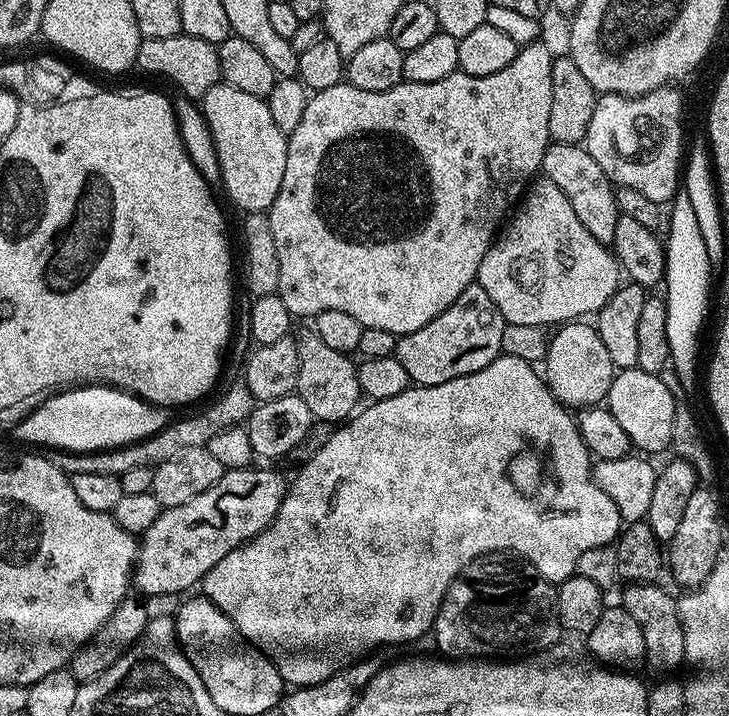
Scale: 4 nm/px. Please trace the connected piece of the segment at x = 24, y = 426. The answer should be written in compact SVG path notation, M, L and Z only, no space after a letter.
M111 386L68 389L37 405L31 412L14 430L18 439L28 446L48 445L54 450L74 453L90 453L139 442L159 433L172 420L169 407L150 404Z

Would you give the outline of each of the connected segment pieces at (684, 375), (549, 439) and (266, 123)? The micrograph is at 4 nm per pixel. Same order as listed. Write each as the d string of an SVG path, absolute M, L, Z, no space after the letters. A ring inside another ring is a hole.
M684 190L679 191L676 196L673 197L673 200L670 204L670 220L666 222L666 228L668 224L668 238L665 237L664 245L665 245L665 279L664 279L664 287L666 286L666 290L664 290L664 297L667 302L667 314L666 314L666 338L669 339L669 347L670 347L670 368L671 371L674 372L675 376L679 380L679 384L683 391L688 392L688 389L692 388L696 384L696 370L698 368L698 354L700 352L700 336L702 334L702 328L704 326L704 322L706 320L706 316L708 314L708 288L710 286L710 275L712 275L712 269L708 260L708 252L706 252L706 245L704 243L704 239L701 235L701 231L699 229L699 223L697 223L697 217L695 217L695 211L693 211L693 207L690 203L690 199L688 198L686 192Z
M502 354L498 358L494 358L494 362L490 362L490 366L482 366L482 370L478 370L474 374L466 374L462 378L450 378L450 382L442 382L442 386L426 386L425 388L409 386L402 394L394 394L394 398L377 400L367 406L369 408L361 407L351 419L341 423L335 430L329 431L332 433L329 434L328 441L301 466L300 473L296 477L291 477L288 493L285 494L284 501L280 504L280 513L272 519L271 526L266 530L262 530L252 540L247 540L242 546L230 550L230 554L226 554L226 558L222 558L222 562L218 562L218 566L211 568L204 575L202 581L203 595L207 596L210 602L214 602L214 606L218 606L218 610L222 610L222 614L226 614L226 618L230 618L230 622L234 622L234 626L239 632L271 660L272 665L278 670L278 674L284 679L285 685L288 686L295 686L296 688L310 687L312 684L320 683L324 679L330 678L341 668L345 668L356 663L361 658L375 653L380 650L383 644L404 644L404 646L408 646L411 645L413 640L420 639L427 632L433 631L436 615L442 606L442 598L446 594L446 590L455 582L460 571L474 558L484 556L488 552L512 553L534 565L538 570L538 574L542 574L547 580L559 582L567 580L569 576L575 573L578 566L578 557L582 555L583 551L592 550L594 546L611 545L622 531L622 521L618 506L614 506L612 499L596 485L596 480L592 476L594 458L586 450L586 446L578 434L573 413L565 405L558 403L552 391L548 389L548 383L544 381L543 375L522 358L514 358L513 356Z
M221 82L206 90L202 107L212 144L216 147L220 180L229 198L241 208L241 213L267 213L274 198L278 198L278 186L282 186L288 149L287 135L278 130L270 115L267 99L234 90L234 86Z

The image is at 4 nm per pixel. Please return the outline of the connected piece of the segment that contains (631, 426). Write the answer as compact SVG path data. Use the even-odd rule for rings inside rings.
M635 367L617 371L613 375L606 406L622 425L622 430L626 430L626 438L630 438L633 449L652 454L648 452L660 452L671 445L677 403L677 397L670 394L657 373L643 372L641 368Z

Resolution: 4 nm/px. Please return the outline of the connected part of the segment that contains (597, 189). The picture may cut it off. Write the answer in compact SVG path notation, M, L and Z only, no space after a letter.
M549 143L546 154L542 158L542 172L547 179L554 182L566 194L570 206L574 206L574 214L578 214L582 226L598 238L600 244L611 245L614 229L618 227L620 211L616 209L616 188L607 174L590 158L587 148L580 144Z

